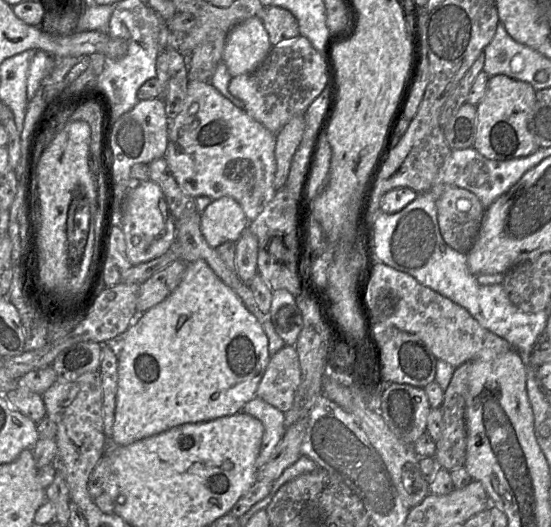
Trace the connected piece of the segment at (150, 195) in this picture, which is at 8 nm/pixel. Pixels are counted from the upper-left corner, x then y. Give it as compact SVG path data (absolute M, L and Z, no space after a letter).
M150 180L140 182L129 192L121 228L125 238L127 258L133 266L158 258L169 250L176 240L175 220L157 184Z

